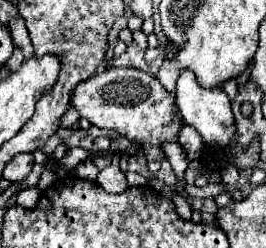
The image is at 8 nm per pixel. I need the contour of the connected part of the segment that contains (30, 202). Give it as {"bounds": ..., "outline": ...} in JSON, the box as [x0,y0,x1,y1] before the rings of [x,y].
{"bounds":[17,189,41,209],"outline":[[[23,189],[17,193],[19,197],[19,207],[25,207],[25,209],[35,209],[37,203],[39,203],[39,197],[41,197],[41,191],[39,189]]]}

